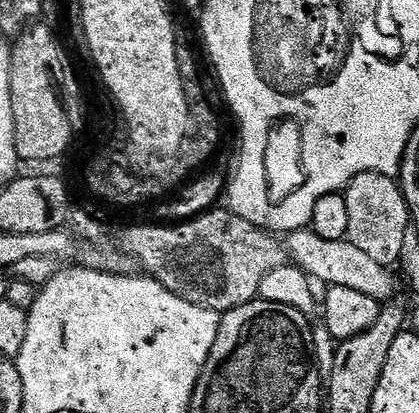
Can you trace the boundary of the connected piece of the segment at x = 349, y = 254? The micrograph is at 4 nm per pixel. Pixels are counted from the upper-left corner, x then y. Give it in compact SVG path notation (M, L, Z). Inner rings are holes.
M312 228L299 229L287 234L286 248L291 264L308 276L313 282L321 281L324 287L350 287L362 295L381 303L393 300L396 293L396 281L392 278L393 270L387 265L370 259L359 247L354 247L347 239L322 239Z

